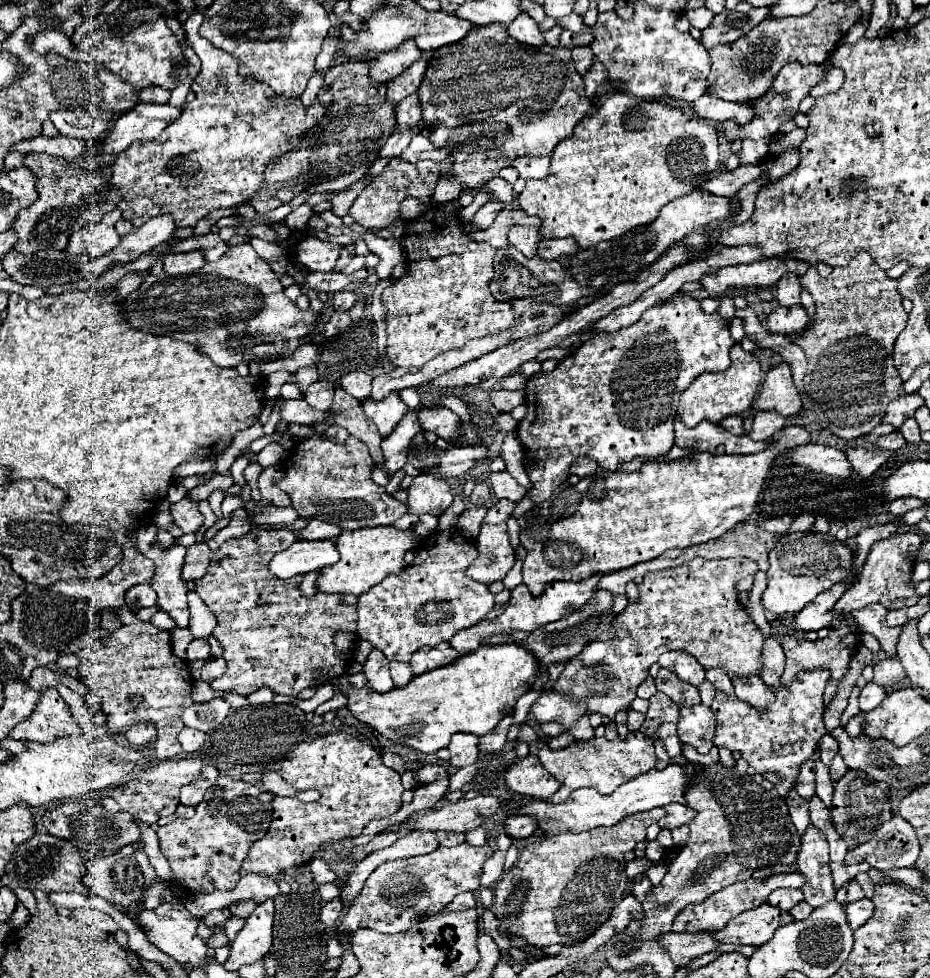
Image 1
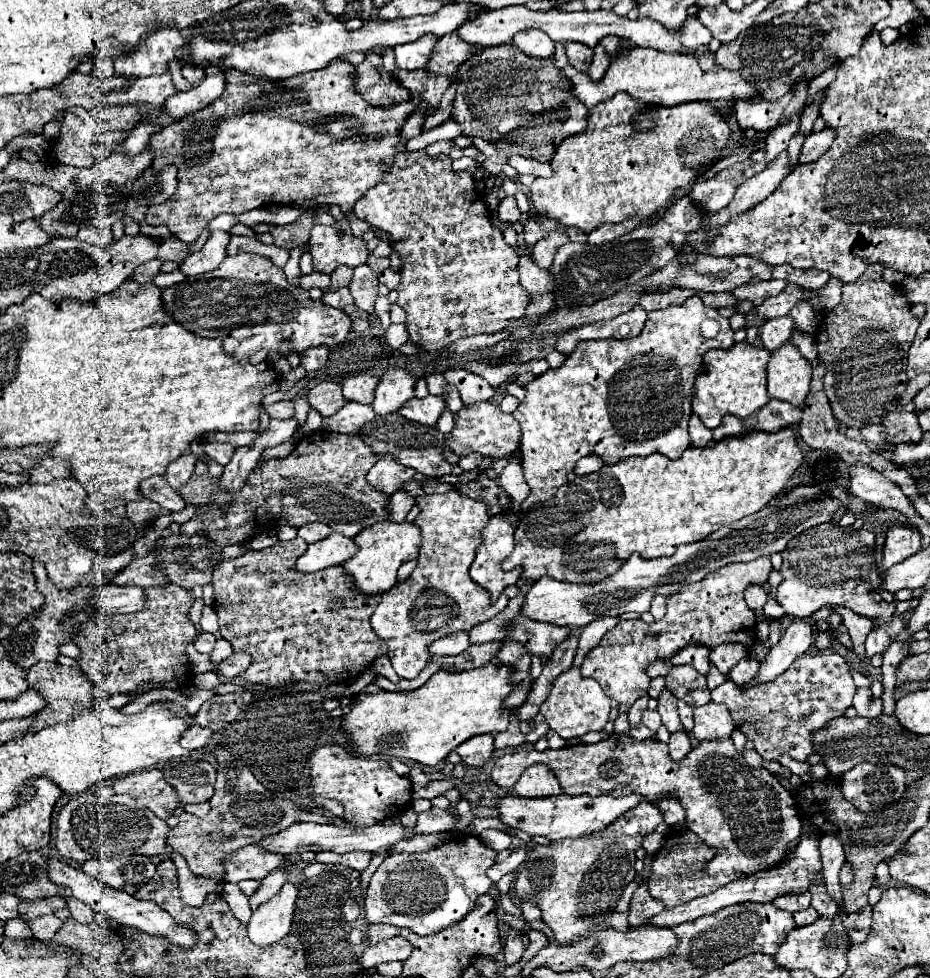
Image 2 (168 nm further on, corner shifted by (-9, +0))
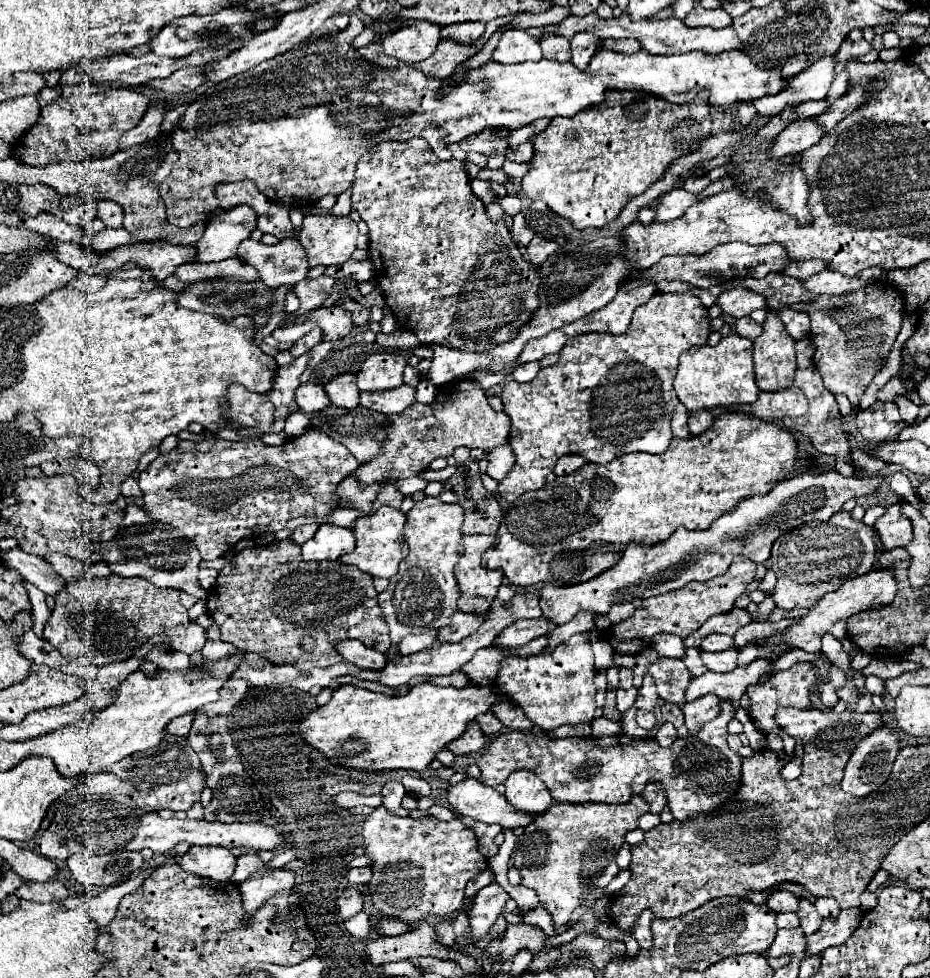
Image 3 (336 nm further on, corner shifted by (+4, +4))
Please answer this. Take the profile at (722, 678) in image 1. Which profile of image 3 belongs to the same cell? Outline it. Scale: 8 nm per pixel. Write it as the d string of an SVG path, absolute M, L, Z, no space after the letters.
M709 634L701 642L701 650L707 650L707 652L721 652L729 648L733 648L733 638L725 634Z

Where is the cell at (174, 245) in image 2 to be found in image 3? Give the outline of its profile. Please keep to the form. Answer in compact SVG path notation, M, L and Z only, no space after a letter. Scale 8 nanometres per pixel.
M79 272L77 278L71 280L71 286L81 288L81 290L85 290L85 292L95 292L95 290L99 290L101 286L105 286L107 276L109 276L109 272L103 272L103 274L99 274L99 276L89 276L89 274Z

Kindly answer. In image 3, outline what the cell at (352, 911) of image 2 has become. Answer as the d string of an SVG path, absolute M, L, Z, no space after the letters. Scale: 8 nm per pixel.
M351 888L351 890L345 890L343 896L339 898L339 912L343 918L351 918L355 916L357 912L361 912L363 908L363 892Z

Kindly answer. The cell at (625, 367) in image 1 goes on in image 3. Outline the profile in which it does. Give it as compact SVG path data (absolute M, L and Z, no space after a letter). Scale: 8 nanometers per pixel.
M685 292L685 294L653 294L649 298L649 302L641 304L635 312L633 312L633 318L631 318L631 324L627 328L625 334L621 336L615 336L615 334L583 334L583 336L577 336L573 338L569 344L565 344L565 348L559 352L561 358L557 364L549 366L549 368L543 368L531 382L527 384L519 384L515 380L509 380L501 392L501 400L503 400L503 406L505 406L505 412L509 414L511 418L511 432L509 432L509 444L515 452L515 466L511 468L511 472L499 482L499 488L497 488L497 498L503 498L503 500L509 500L513 502L515 498L519 498L523 492L529 492L529 490L539 490L545 486L545 478L547 474L555 468L557 460L565 454L579 454L583 456L587 462L593 462L593 464L609 464L611 460L623 456L623 454L631 454L631 452L649 452L649 454L663 454L669 446L669 440L673 438L671 436L671 414L675 410L675 406L679 404L679 398L673 390L673 378L677 374L677 366L679 366L679 356L683 352L687 352L691 346L703 346L707 344L707 336L709 336L709 316L707 316L707 308L701 304L701 300L693 294L693 292Z

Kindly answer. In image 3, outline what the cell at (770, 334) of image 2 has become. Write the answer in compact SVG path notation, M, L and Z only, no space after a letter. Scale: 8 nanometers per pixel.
M749 316L745 318L737 318L735 322L735 330L739 336L743 338L749 338L749 340L755 340L759 334L761 334L761 326L757 322L753 322Z

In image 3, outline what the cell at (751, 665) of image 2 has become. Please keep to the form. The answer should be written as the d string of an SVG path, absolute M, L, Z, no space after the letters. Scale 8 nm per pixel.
M701 650L701 660L707 666L707 670L713 672L731 672L737 668L737 650L723 650L723 652L705 652Z

